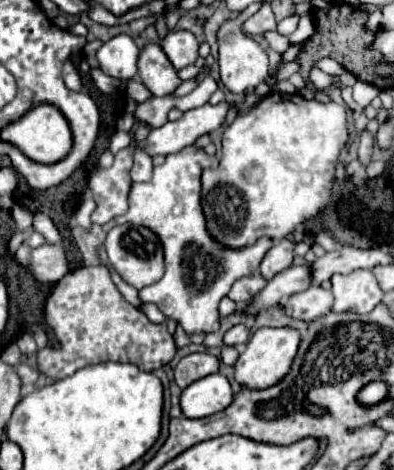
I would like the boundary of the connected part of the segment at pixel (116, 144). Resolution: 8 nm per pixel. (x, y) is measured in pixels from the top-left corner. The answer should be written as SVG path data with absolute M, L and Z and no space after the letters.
M116 132L114 136L112 136L112 140L110 140L110 152L112 154L118 154L122 148L126 148L126 146L130 146L130 142L132 142L132 138L130 138L130 134L128 132Z

